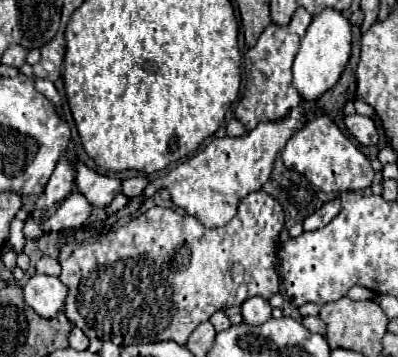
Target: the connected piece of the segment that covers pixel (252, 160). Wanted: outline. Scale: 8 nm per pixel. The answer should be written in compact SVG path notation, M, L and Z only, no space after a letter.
M301 101L301 105L279 123L259 123L255 131L249 131L241 137L213 139L203 151L179 163L165 177L151 181L142 197L147 199L162 188L169 189L171 201L177 207L197 217L205 227L221 227L237 215L237 207L243 197L247 197L251 191L259 191L261 185L267 183L277 155L283 151L287 139L305 125L305 121L307 103Z

